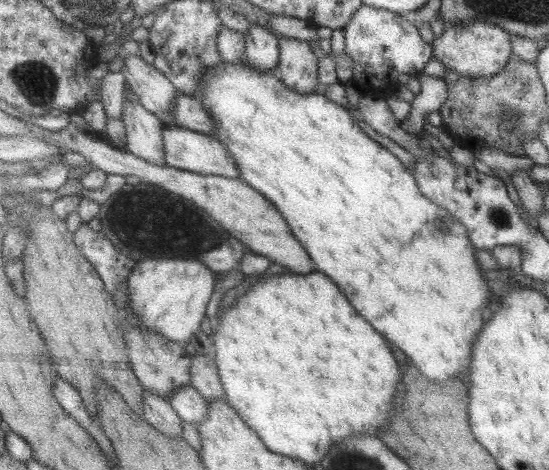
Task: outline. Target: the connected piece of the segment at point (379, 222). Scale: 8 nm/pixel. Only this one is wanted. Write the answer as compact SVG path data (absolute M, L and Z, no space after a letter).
M243 61L223 62L220 67L211 67L207 73L203 73L202 92L196 98L200 100L201 106L212 116L215 123L212 136L220 141L233 157L233 162L239 171L239 178L265 196L283 215L292 235L302 244L309 259L316 265L316 270L336 284L352 308L356 310L356 314L362 315L388 343L395 345L433 385L449 385L455 377L466 375L466 371L469 371L468 364L470 364L473 341L482 330L482 323L484 323L481 316L488 309L490 301L490 289L483 277L484 272L476 261L476 249L469 241L466 228L445 209L426 199L419 192L413 175L404 168L396 156L368 138L343 107L332 103L326 99L326 96L317 94L316 91L306 94L294 92L291 88L286 88L277 75L275 69L258 71Z

